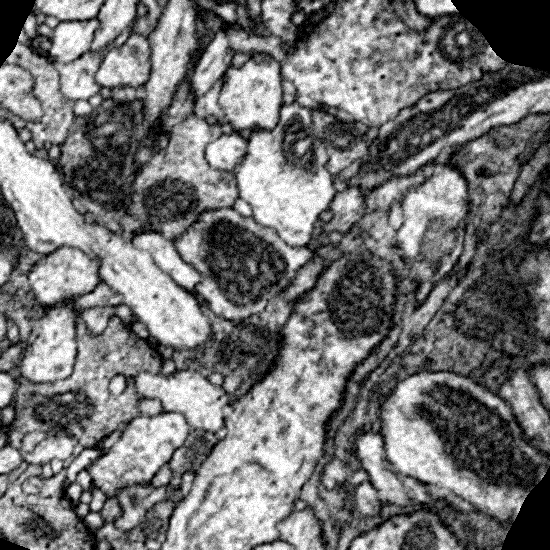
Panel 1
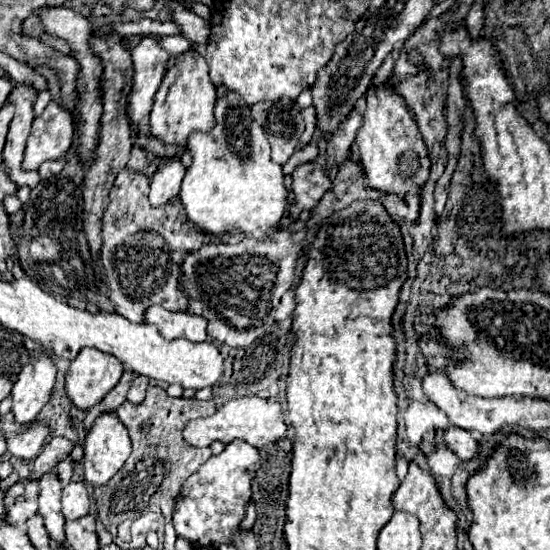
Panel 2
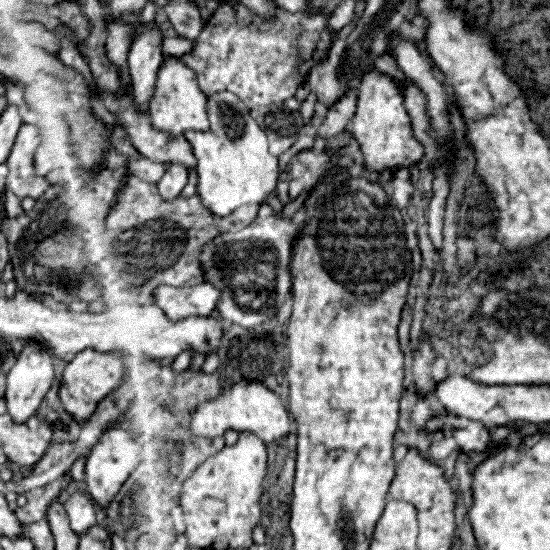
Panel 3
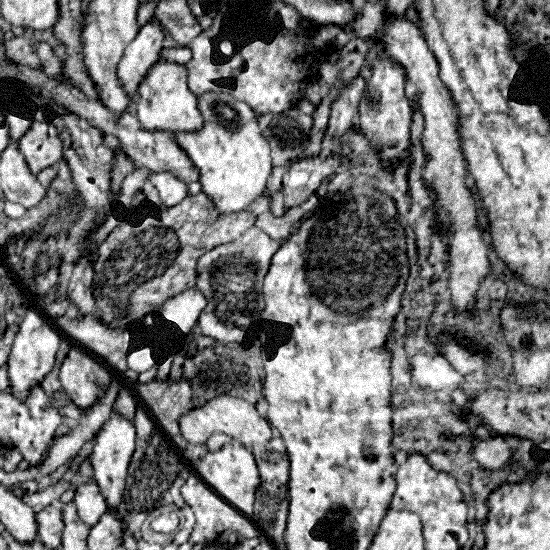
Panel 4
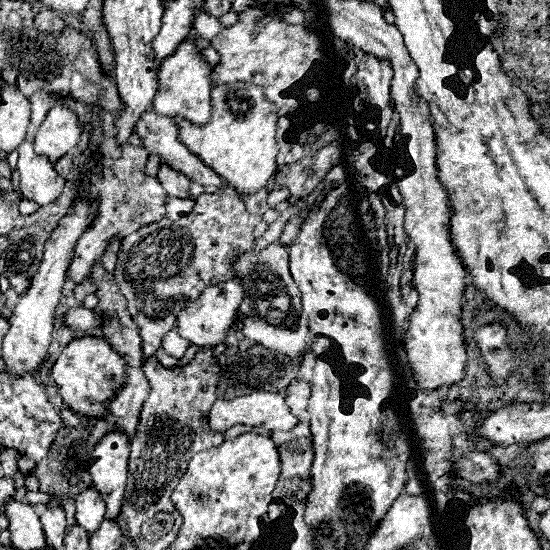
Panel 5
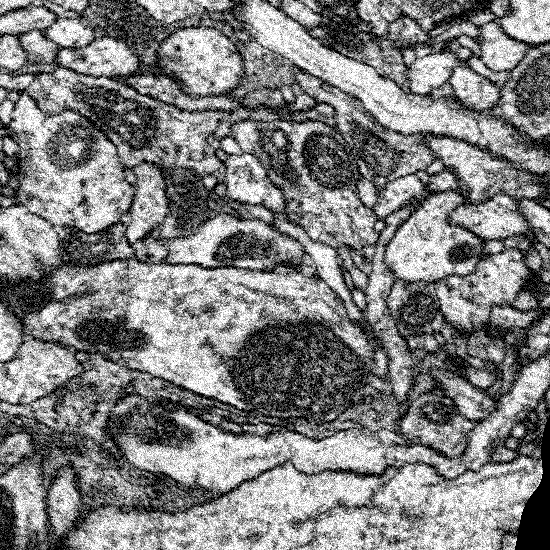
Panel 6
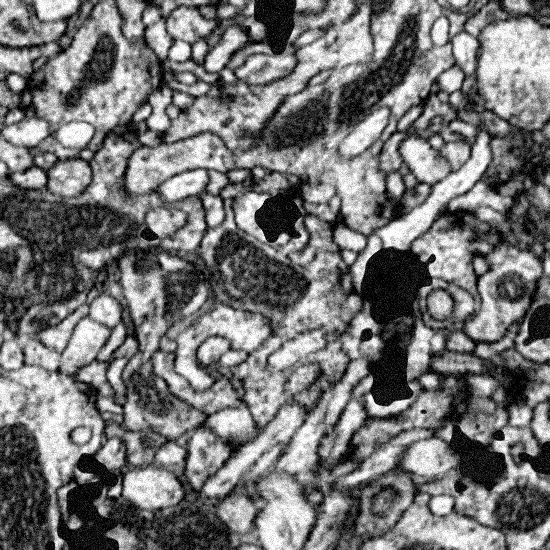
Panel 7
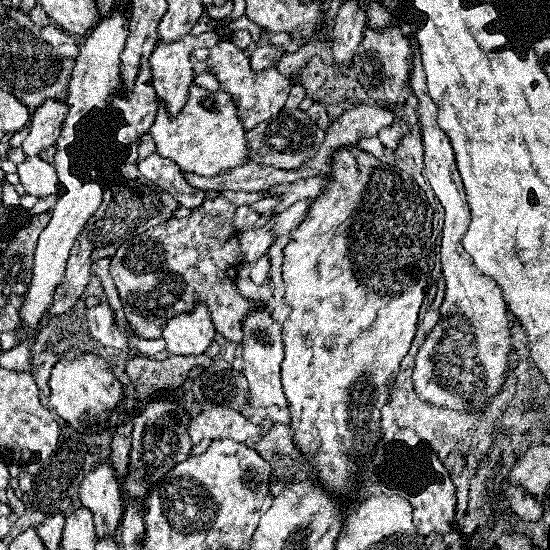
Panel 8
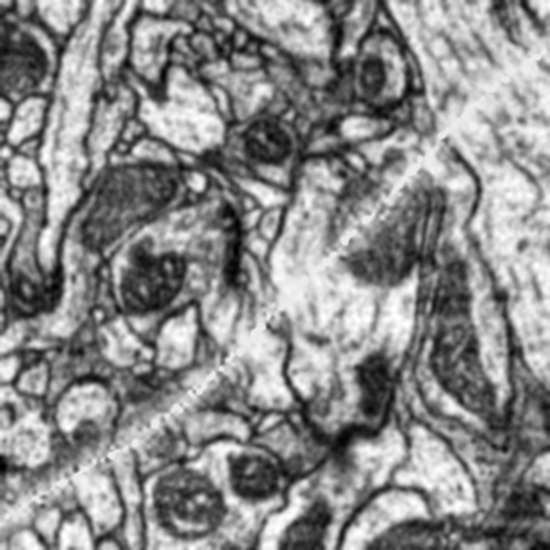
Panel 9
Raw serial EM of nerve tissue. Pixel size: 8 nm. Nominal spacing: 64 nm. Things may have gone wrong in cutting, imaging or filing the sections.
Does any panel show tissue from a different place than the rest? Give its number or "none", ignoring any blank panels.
7

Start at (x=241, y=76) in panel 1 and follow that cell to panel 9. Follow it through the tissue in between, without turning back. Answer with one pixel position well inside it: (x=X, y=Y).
(x=151, y=38)

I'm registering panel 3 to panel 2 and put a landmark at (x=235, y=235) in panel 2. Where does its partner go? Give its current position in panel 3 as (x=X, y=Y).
(x=244, y=221)

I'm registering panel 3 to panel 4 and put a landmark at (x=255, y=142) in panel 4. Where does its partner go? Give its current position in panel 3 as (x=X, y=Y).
(x=253, y=136)

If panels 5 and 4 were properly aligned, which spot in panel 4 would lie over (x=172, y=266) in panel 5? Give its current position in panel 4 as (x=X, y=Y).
(x=152, y=268)

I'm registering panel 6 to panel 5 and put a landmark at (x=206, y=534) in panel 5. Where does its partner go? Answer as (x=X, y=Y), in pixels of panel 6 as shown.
(x=33, y=148)

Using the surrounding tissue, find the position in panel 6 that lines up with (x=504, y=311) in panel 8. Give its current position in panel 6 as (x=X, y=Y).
(x=199, y=490)

